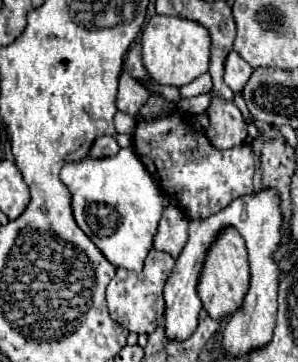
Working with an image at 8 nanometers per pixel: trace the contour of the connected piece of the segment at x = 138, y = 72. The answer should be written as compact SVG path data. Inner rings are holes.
M135 44L135 46L129 50L127 60L125 60L125 68L127 68L127 72L129 72L133 78L137 78L137 80L149 78L147 72L145 72L145 66L141 64L141 46L139 46L139 44Z

